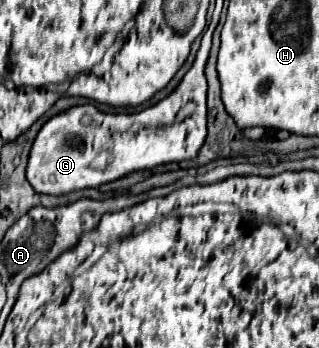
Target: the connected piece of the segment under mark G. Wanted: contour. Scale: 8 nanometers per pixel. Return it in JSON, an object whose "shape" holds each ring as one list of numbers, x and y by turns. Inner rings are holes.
{"shape":[[214,26,206,30,196,60,188,70,190,80,196,78,196,90,182,90,182,86,178,86,170,96,136,114,102,114,92,104,86,104,72,106,52,116,40,128,28,156,26,178,34,192,46,196,64,196,84,188,98,188,100,184,118,180,136,170,148,170,160,164,196,158,208,134,204,66,210,52,212,30],[104,150,112,154,112,162,106,170,96,170,92,160]]}

